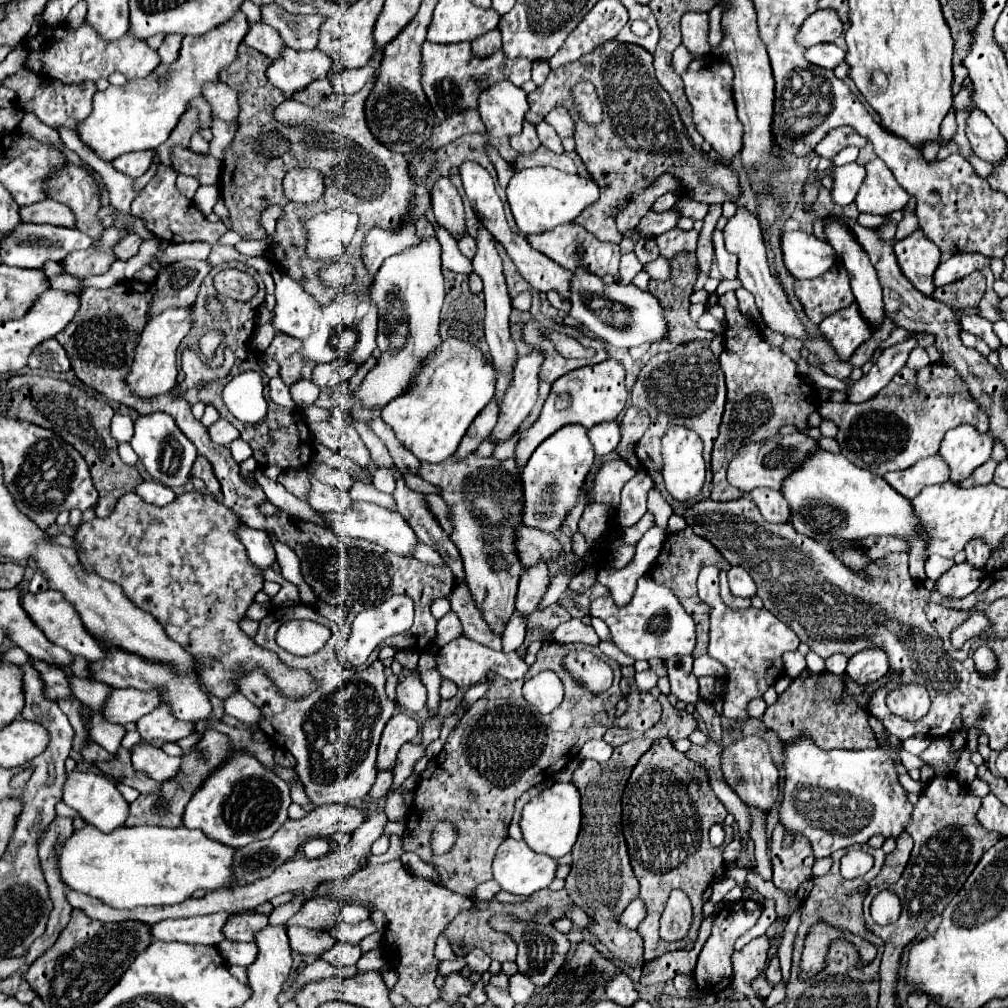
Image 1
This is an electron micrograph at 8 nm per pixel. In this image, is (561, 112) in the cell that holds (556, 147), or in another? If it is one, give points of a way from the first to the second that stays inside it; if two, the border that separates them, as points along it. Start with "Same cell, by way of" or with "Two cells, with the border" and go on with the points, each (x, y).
Two cells, with the border (544, 120), (549, 125), (552, 125), (552, 128), (555, 129), (557, 135), (559, 135), (559, 137), (562, 140)

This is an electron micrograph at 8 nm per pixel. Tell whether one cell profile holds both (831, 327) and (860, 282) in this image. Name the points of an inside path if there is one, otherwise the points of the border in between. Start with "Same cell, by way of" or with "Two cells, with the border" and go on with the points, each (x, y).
Two cells, with the border (855, 302), (858, 305), (859, 313), (862, 313), (863, 319), (867, 321), (867, 323), (871, 326), (873, 332)

